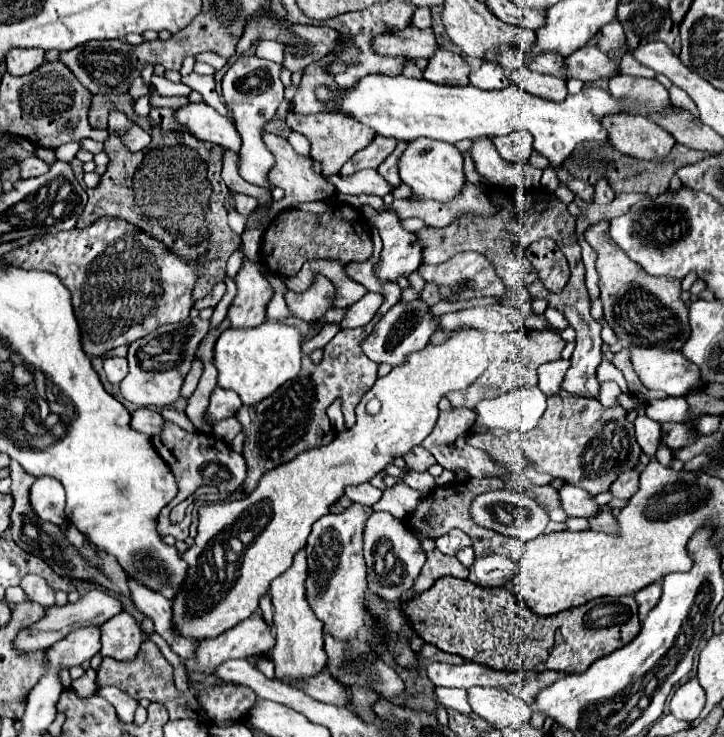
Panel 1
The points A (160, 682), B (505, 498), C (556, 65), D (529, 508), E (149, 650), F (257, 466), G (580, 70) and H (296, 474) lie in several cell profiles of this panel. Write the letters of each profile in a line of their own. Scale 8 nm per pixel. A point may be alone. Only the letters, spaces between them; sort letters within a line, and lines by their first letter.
A E
B D
C
F
G
H

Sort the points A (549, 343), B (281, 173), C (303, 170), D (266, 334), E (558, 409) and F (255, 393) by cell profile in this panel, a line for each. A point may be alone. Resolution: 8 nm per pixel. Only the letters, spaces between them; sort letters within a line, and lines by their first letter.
A
B C
D F
E

